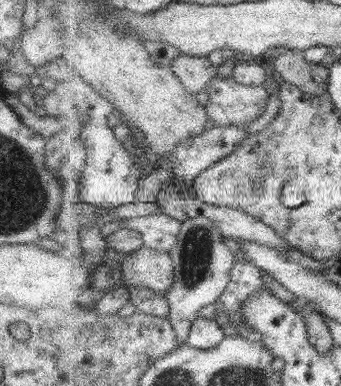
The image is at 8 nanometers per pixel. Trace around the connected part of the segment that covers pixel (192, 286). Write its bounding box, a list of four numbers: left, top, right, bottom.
[165,219,240,343]

